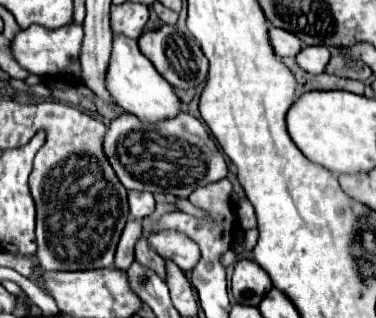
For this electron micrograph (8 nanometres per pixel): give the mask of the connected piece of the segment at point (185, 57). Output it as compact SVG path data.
M164 25L164 27L156 29L156 31L142 33L142 37L138 39L138 45L140 45L140 51L152 61L156 71L162 73L164 79L172 87L176 87L176 89L190 89L190 87L196 87L196 85L206 81L208 59L204 57L204 53L200 51L200 45L196 43L196 39L192 35L188 35L188 33L184 35L176 27Z

